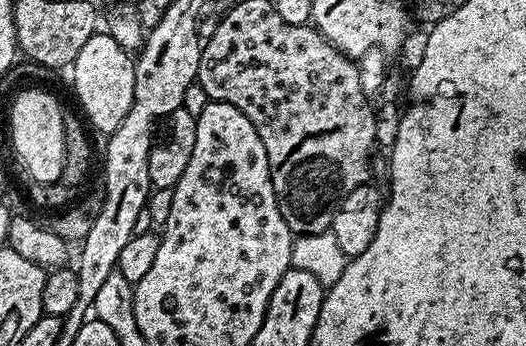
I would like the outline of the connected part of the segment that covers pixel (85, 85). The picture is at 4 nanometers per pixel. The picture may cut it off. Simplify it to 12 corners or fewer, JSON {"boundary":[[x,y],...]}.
{"boundary":[[109,33],[79,44],[81,112],[102,135],[132,107],[134,61]]}

